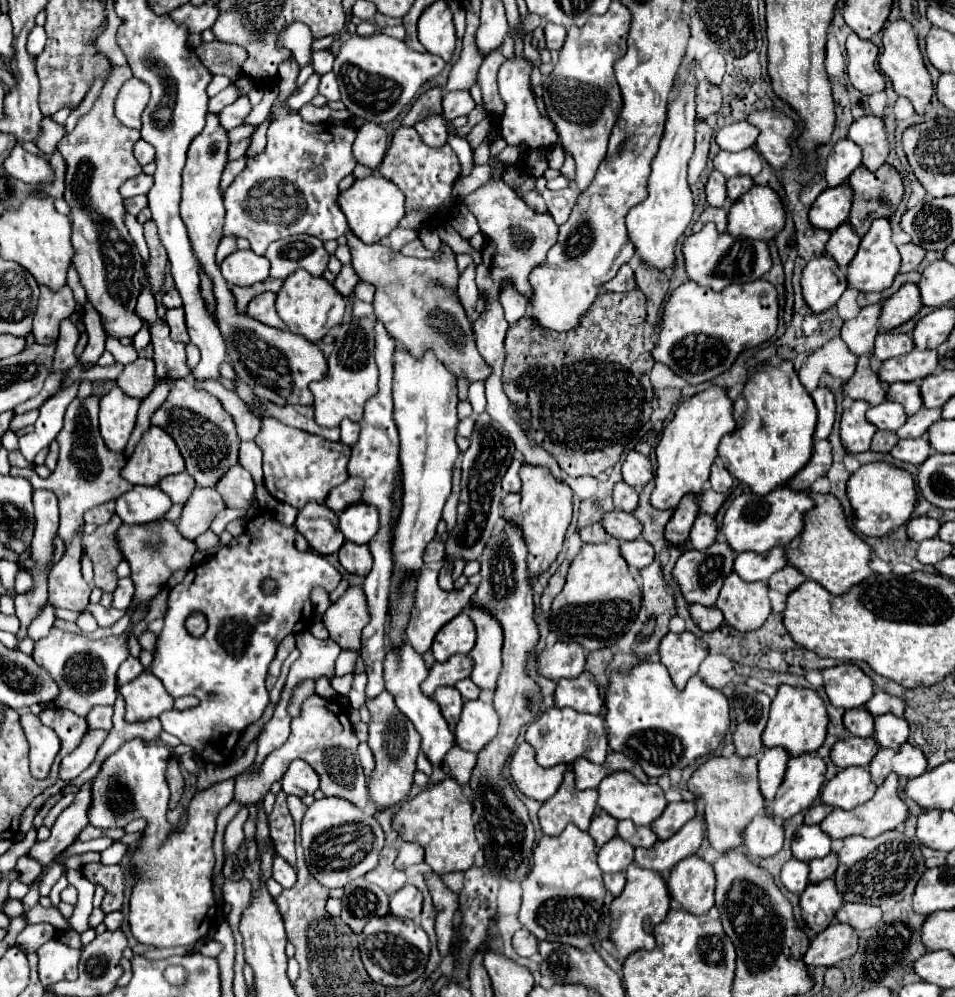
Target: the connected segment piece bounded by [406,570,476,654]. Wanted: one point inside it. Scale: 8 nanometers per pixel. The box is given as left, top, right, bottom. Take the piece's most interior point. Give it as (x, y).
(433, 608)

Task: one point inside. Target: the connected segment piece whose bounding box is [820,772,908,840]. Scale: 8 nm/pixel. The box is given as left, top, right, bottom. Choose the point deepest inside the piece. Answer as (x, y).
(886, 810)

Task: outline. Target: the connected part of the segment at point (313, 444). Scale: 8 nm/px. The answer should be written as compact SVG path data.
M272 416L262 418L256 444L264 452L264 486L280 502L294 508L304 508L310 500L324 502L330 490L348 478L346 464L350 448L340 442L330 442L322 436L290 428Z

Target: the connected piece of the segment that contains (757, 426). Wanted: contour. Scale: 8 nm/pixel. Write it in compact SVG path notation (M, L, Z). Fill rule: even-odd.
M782 362L750 376L734 402L734 412L738 430L726 434L718 446L724 468L758 496L786 486L810 460L816 430L816 406L808 390L802 388L794 366Z

